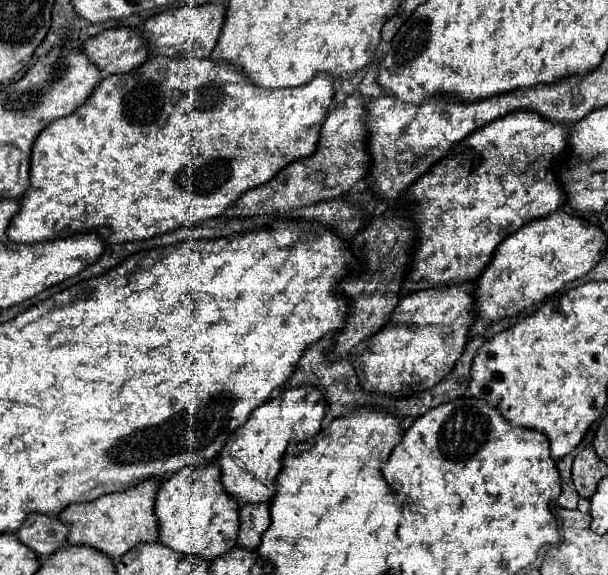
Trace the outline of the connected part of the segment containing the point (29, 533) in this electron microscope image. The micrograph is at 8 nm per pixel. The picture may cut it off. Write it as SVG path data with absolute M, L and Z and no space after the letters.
M32 514L16 532L18 540L36 556L50 556L66 544L68 528L58 522L58 516Z

